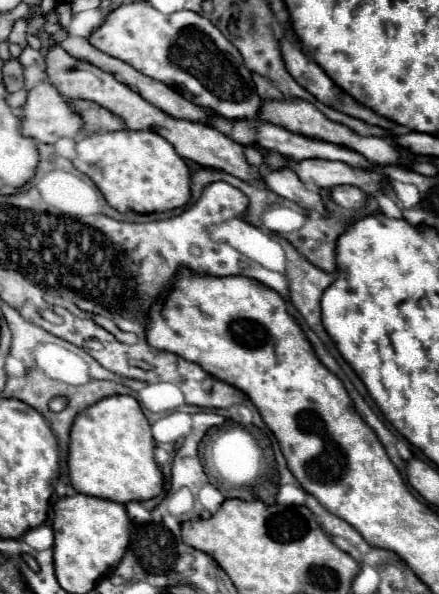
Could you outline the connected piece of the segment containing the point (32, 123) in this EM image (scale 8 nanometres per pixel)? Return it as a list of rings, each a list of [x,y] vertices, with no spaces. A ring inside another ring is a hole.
[[[45,82],[29,90],[27,102],[21,108],[21,132],[37,142],[55,144],[59,138],[79,136],[83,132],[83,122],[81,114],[77,114],[77,110],[73,110],[73,106],[69,106],[69,102],[49,82]]]

